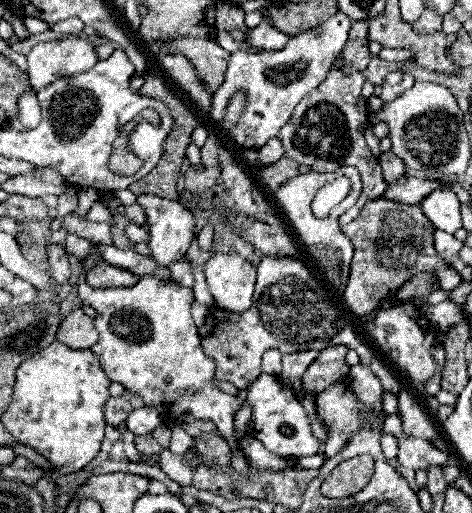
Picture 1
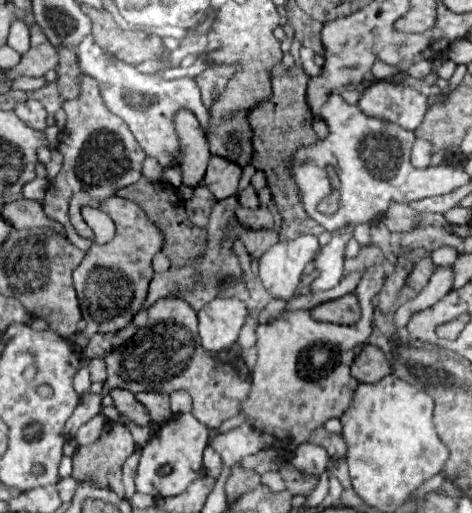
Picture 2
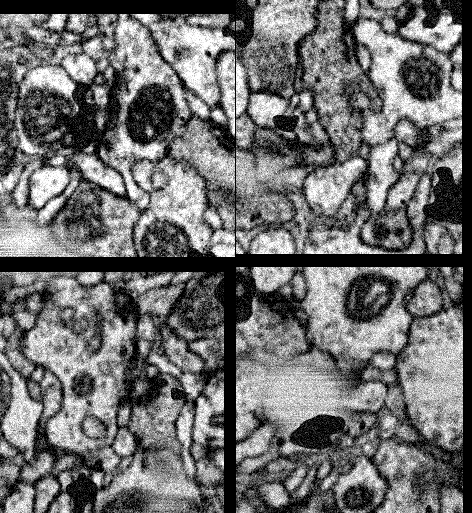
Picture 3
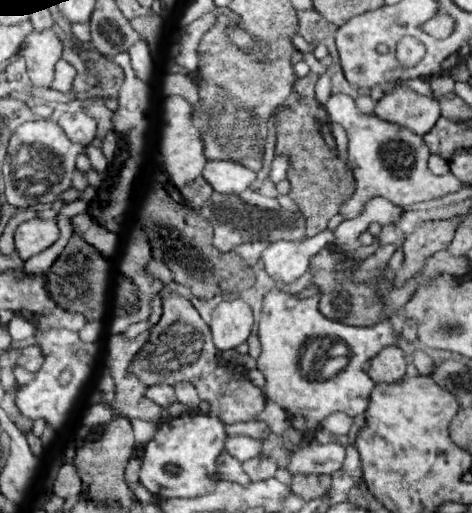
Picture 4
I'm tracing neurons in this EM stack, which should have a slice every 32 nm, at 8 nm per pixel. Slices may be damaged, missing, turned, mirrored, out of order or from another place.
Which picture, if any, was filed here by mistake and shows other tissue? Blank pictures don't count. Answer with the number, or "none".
none

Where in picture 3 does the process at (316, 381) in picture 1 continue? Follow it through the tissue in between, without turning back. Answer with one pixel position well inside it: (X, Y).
(176, 350)

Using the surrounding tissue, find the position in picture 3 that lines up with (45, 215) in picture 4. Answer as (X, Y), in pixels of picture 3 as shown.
(59, 159)

